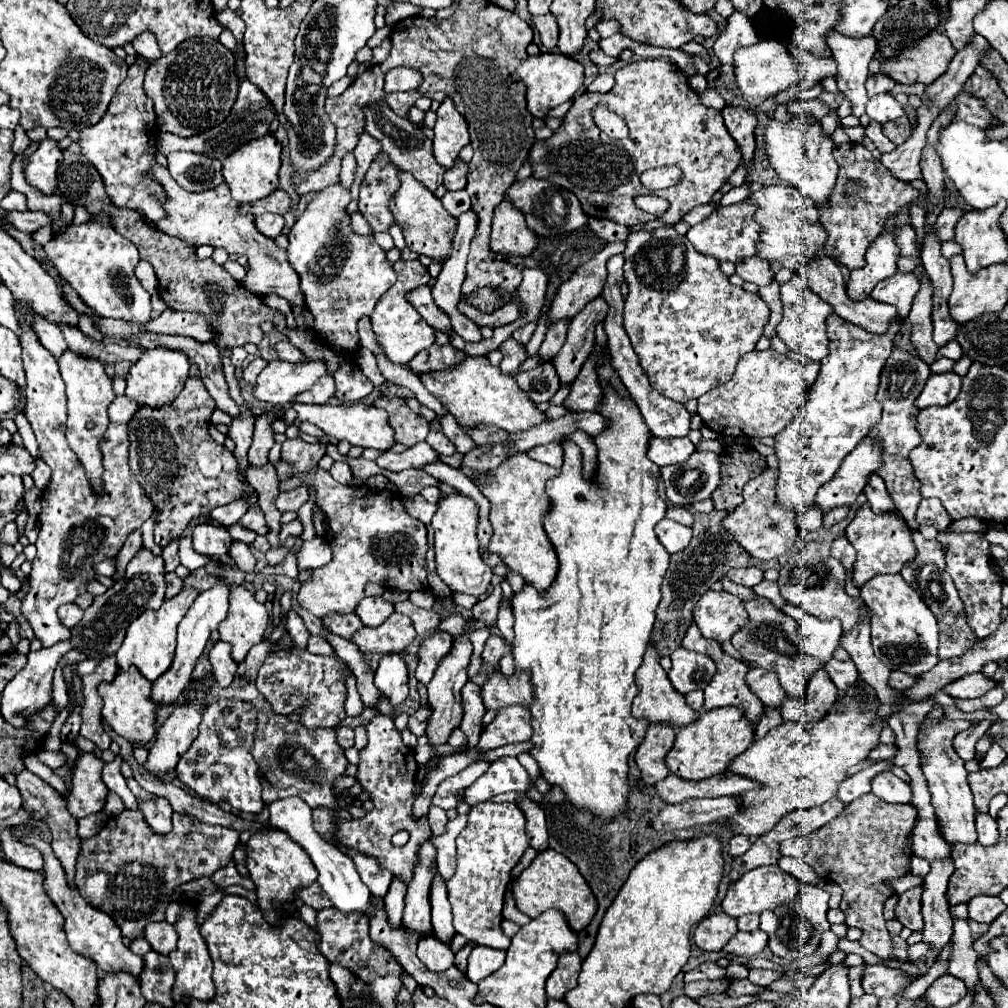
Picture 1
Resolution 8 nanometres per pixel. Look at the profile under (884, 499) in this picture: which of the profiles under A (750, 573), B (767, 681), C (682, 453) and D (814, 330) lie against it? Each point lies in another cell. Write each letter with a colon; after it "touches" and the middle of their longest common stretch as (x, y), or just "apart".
A: apart
B: apart
C: apart
D: apart

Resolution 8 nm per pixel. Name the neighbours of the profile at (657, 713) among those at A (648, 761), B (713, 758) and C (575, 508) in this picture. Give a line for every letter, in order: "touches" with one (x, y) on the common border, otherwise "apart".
A: touches (664, 722)
B: touches (689, 723)
C: touches (638, 688)

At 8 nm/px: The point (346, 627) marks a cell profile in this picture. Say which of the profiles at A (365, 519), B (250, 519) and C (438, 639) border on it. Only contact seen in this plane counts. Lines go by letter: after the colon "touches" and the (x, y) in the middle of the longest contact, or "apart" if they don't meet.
A: touches (337, 613)
B: apart
C: apart

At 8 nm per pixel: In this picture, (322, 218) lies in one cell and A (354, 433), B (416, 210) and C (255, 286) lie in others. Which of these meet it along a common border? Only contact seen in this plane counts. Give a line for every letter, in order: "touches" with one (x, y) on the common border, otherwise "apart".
A: touches (352, 402)
B: apart
C: touches (297, 275)

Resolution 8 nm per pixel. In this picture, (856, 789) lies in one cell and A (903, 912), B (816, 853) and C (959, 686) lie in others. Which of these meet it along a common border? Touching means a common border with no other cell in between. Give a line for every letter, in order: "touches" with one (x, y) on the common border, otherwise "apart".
A: apart
B: touches (857, 798)
C: apart

